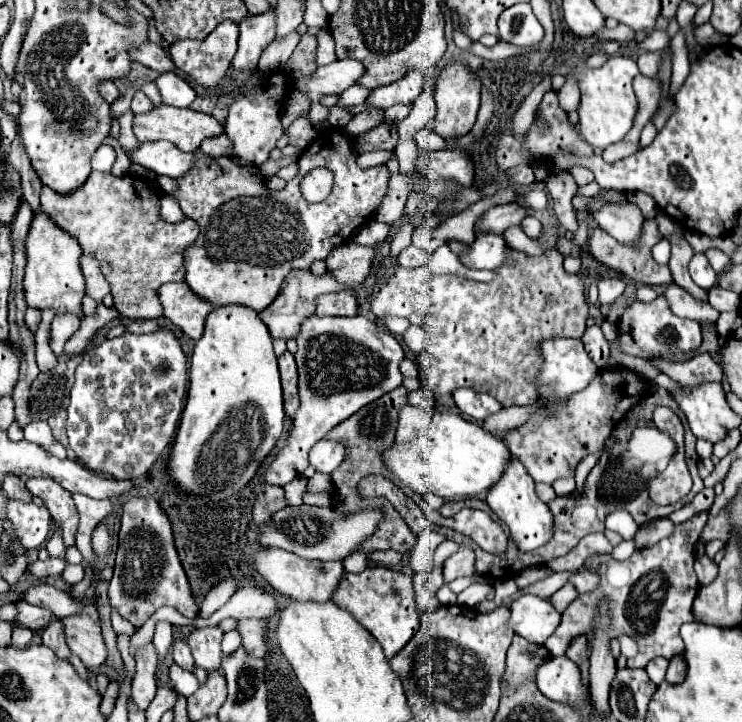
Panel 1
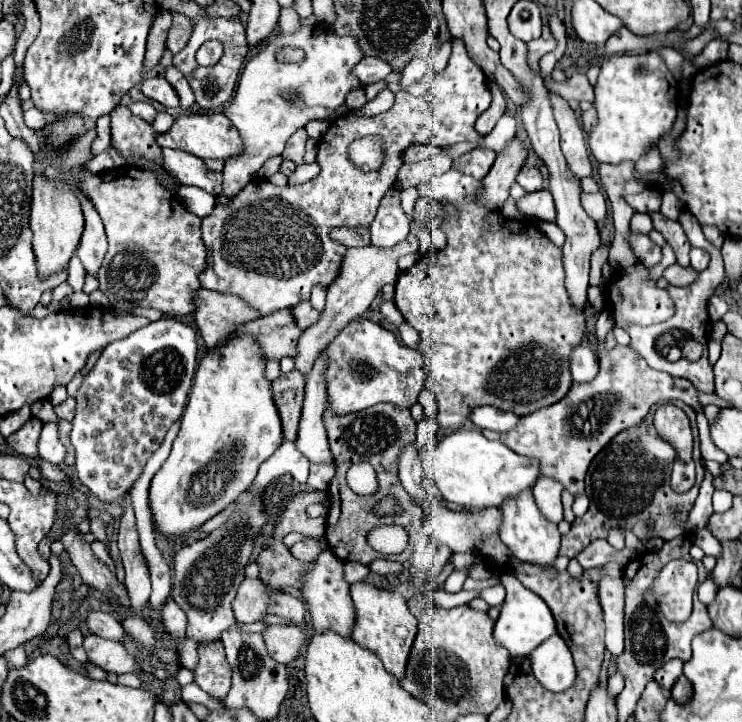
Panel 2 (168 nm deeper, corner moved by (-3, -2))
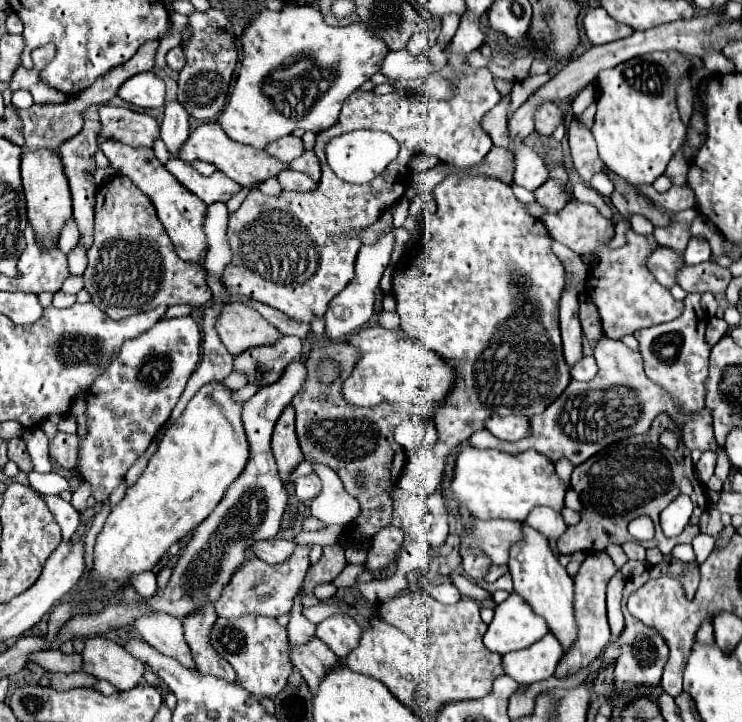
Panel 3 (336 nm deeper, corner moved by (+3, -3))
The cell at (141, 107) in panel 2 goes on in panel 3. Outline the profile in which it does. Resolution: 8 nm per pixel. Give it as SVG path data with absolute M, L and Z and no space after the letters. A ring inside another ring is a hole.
M100 106L100 124L104 138L118 138L120 142L132 146L152 146L154 138L160 134L158 122L150 114L142 114L122 106Z

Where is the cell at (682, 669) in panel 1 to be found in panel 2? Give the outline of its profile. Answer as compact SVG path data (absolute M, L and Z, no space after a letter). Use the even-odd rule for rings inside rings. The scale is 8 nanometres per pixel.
M682 675L680 681L676 681L676 685L672 687L672 699L680 705L686 705L692 699L692 685L690 681Z

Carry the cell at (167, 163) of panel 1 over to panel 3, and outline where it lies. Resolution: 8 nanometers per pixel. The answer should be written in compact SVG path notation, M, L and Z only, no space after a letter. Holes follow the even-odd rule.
M170 158L166 162L166 168L172 176L176 176L176 180L186 186L192 194L196 194L202 202L210 204L210 202L228 202L230 196L234 196L240 190L240 184L236 184L234 180L230 180L226 174L222 172L214 172L212 176L200 176L190 164L182 162L180 158Z

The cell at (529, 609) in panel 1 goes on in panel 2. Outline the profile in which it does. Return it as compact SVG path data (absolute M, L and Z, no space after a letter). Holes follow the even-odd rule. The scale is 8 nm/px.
M501 575L500 581L505 587L506 599L504 599L504 605L500 609L500 617L494 625L494 639L498 645L508 649L512 657L526 657L544 639L548 639L556 633L554 617L552 617L548 605L544 603L544 599L540 599L536 593L526 589L514 575Z

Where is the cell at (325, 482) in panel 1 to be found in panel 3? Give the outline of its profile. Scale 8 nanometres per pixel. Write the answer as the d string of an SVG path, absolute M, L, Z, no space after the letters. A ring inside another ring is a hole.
M339 544L325 546L319 562L310 564L306 572L302 584L302 604L304 606L318 604L318 598L314 596L314 588L322 582L332 582L342 572L344 566L346 566L345 550Z

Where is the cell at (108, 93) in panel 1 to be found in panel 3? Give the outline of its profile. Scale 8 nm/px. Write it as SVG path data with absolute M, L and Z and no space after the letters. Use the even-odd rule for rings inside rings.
M104 138L104 142L100 144L100 150L106 154L112 168L118 174L128 176L152 200L160 222L164 224L170 240L174 242L174 246L178 250L178 256L198 262L200 252L206 246L206 234L202 230L202 218L206 214L206 204L202 200L198 200L194 194L190 194L180 182L176 182L176 178L154 156L152 148L144 148L144 146L134 148L130 144L124 144L124 142L118 142L112 138Z

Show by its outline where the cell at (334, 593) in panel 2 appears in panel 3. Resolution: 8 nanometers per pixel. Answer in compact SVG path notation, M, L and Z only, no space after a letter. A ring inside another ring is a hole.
M332 614L316 626L316 636L340 658L358 646L360 642L360 626L350 614Z

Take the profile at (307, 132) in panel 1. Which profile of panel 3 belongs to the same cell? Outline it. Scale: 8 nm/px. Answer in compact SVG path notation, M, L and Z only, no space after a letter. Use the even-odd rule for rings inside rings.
M290 134L290 136L284 136L276 142L272 142L270 146L266 146L266 152L274 158L278 158L280 162L284 164L290 164L294 158L302 156L304 152L304 144L302 144L302 138Z

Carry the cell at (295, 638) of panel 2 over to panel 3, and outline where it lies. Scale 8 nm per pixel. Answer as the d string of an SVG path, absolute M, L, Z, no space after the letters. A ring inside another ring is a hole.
M316 636L310 638L306 644L290 646L288 656L292 666L298 668L300 674L306 678L310 690L318 688L318 678L326 672L326 668L336 666L340 662L338 656Z

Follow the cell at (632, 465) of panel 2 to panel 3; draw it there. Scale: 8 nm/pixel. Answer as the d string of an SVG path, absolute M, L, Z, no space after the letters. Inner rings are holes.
M654 434L630 436L626 440L606 446L602 452L594 454L584 464L574 468L572 488L580 496L582 510L580 522L576 526L568 526L568 530L558 538L558 550L564 556L570 556L574 552L592 552L592 544L594 552L598 552L604 550L604 546L608 546L610 542L628 542L630 534L626 526L640 514L648 514L656 524L656 536L644 542L644 548L658 548L662 554L668 554L676 544L692 542L692 538L700 534L698 518L706 510L706 488L694 476L694 462L690 458L690 450L684 450L684 446L680 446L676 452L670 452L658 444ZM678 494L688 494L694 502L692 524L688 524L688 532L682 532L676 538L666 538L660 530L658 514Z

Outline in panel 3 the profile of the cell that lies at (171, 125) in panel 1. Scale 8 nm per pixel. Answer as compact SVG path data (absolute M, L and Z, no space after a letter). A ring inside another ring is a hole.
M208 122L208 124L200 124L194 132L190 132L190 138L180 146L180 150L176 152L176 156L184 162L192 162L192 160L206 160L210 164L214 164L220 172L224 172L228 178L232 178L234 182L238 182L240 186L256 186L258 182L276 176L280 170L288 168L288 164L278 162L276 158L268 156L264 150L256 150L252 146L234 142L232 138L226 136L226 132L220 128L218 122Z

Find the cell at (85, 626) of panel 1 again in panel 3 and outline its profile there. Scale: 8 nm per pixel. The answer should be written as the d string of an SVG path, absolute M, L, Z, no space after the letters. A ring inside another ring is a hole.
M102 636L88 638L82 656L84 672L108 680L118 690L130 690L144 676L144 664L138 658L122 650L120 644Z

